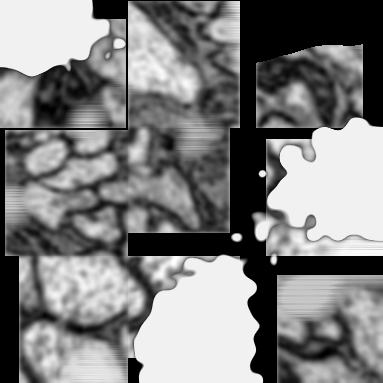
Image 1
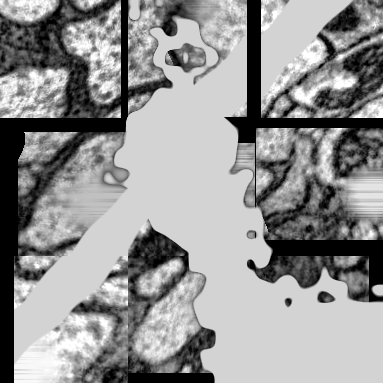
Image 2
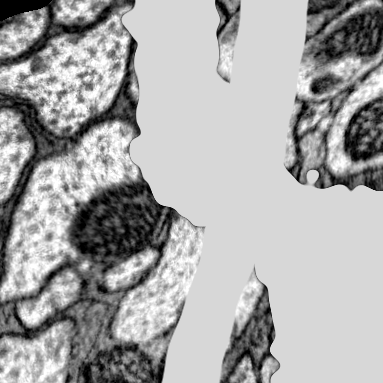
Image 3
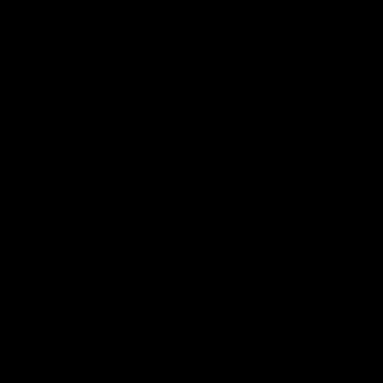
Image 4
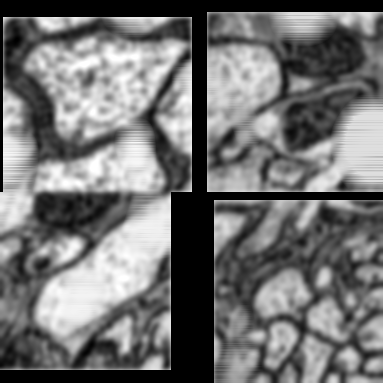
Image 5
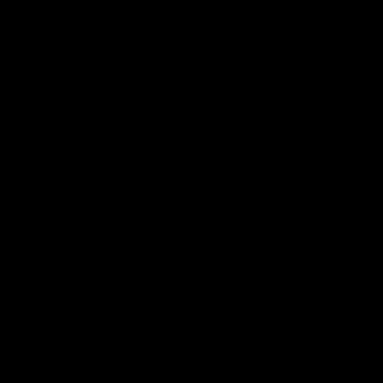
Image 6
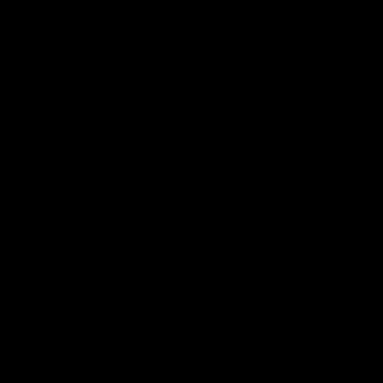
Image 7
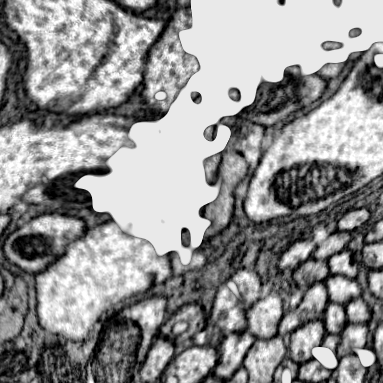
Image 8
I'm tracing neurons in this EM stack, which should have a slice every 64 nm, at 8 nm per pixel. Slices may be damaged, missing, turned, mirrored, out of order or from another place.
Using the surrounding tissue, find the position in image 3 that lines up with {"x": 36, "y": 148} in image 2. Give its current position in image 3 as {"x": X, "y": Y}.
{"x": 3, "y": 183}

